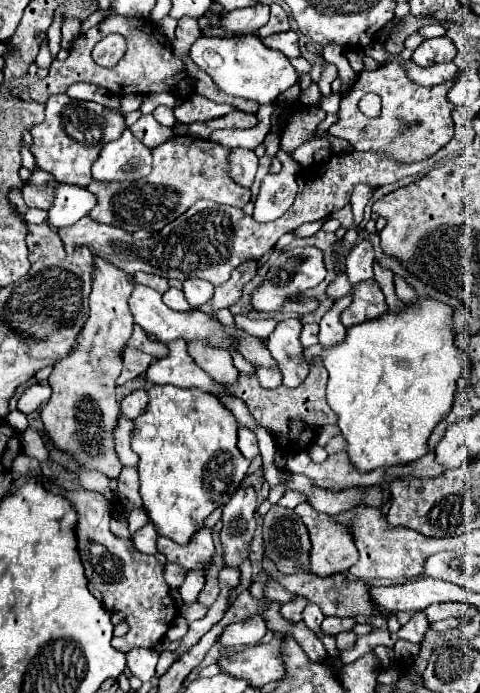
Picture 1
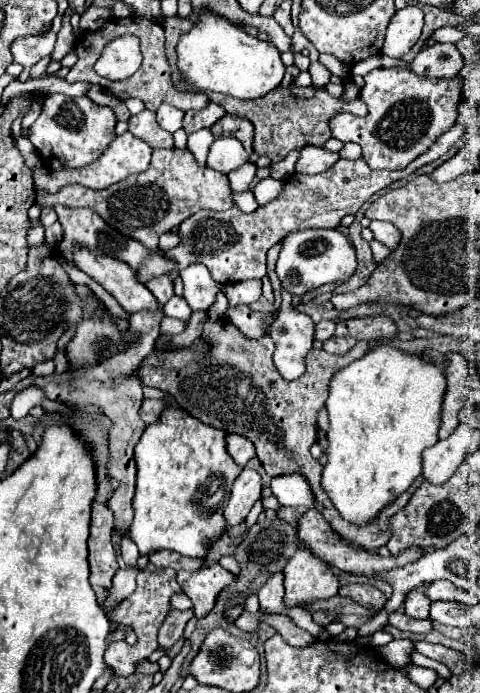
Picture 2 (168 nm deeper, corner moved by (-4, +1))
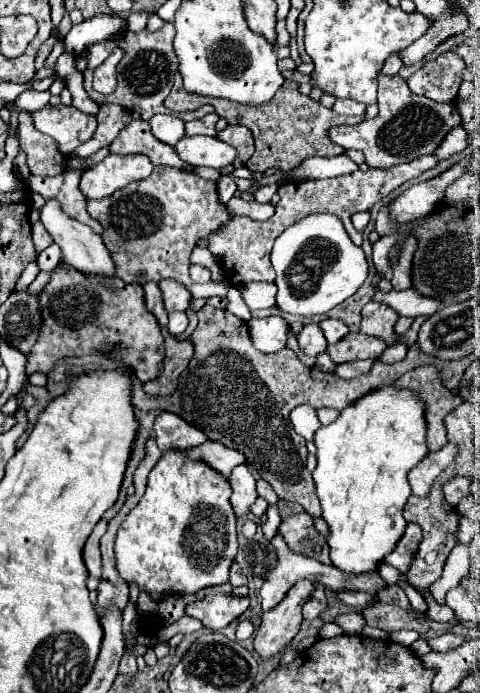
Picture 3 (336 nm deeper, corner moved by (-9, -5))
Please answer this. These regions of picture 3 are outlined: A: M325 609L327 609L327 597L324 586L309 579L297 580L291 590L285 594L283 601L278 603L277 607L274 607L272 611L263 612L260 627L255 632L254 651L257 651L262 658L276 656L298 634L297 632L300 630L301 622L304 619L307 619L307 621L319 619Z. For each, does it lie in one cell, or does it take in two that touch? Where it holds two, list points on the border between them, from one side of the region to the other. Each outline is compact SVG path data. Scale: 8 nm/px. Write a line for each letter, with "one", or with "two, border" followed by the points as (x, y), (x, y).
A: two, border (316, 583), (314, 591), (302, 606), (301, 613), (304, 618)

